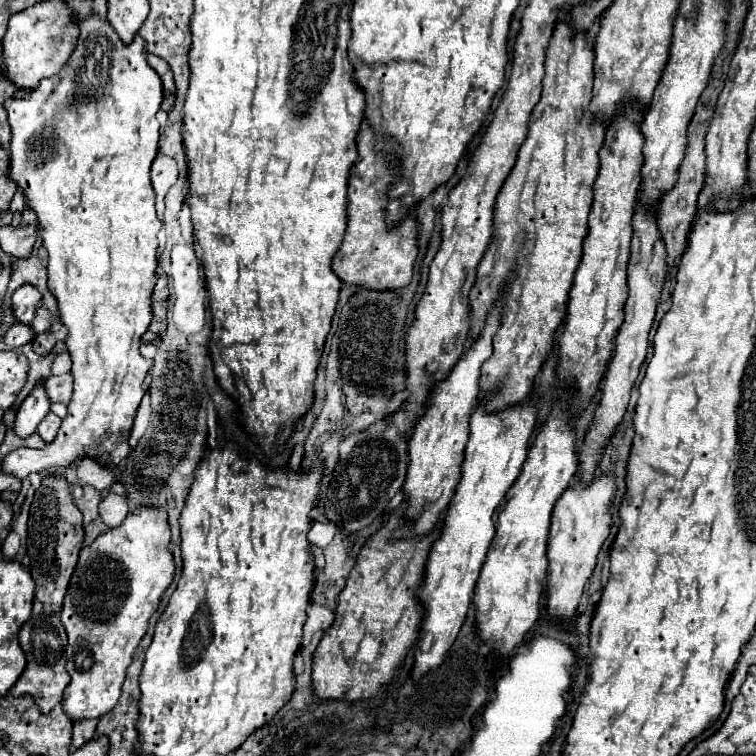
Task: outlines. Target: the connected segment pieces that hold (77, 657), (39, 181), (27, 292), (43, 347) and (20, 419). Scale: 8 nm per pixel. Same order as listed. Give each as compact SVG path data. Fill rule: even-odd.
M137 509L137 513L129 513L119 527L109 529L89 547L81 549L59 613L69 635L67 671L71 675L61 705L71 721L99 719L117 705L133 651L175 575L169 537L171 531L165 509Z
M89 15L85 19L79 19L77 25L81 29L81 35L79 35L79 43L77 43L73 55L69 57L67 65L57 75L41 79L39 87L33 89L27 97L5 101L5 111L7 111L7 119L9 119L9 125L11 125L9 179L15 181L17 187L23 191L27 207L35 211L37 225L43 229L41 231L41 239L43 239L43 245L45 245L45 249L49 253L49 257L47 257L47 271L49 271L47 287L55 295L57 307L59 307L59 319L61 319L61 323L69 331L65 345L67 345L69 357L73 361L71 375L75 379L73 395L71 395L71 401L67 403L67 417L61 423L57 439L51 445L45 445L45 449L21 447L21 449L9 453L3 459L1 471L3 473L11 473L11 475L15 475L19 479L25 479L29 473L43 471L47 467L69 467L71 463L75 463L81 457L93 457L95 461L103 461L105 467L117 467L123 459L127 459L127 455L131 451L131 447L129 447L129 433L131 433L133 419L135 419L135 413L139 409L139 403L147 395L145 377L147 377L149 369L153 367L153 361L145 359L139 353L139 347L141 347L141 335L149 329L149 323L153 319L151 293L153 293L153 285L157 281L157 233L161 229L161 221L159 221L157 211L155 211L155 191L151 187L149 169L151 169L151 163L153 163L153 159L157 155L159 123L155 119L155 113L159 111L159 105L161 105L161 99L163 99L163 87L161 87L159 75L149 67L149 63L145 59L147 55L145 55L143 39L139 35L133 39L131 45L121 45L121 39L111 29L107 19L99 19L95 15Z
M33 285L19 287L11 297L11 309L15 315L15 321L21 325L29 325L35 317L35 307L41 301L41 293Z
M45 331L45 333L41 333L41 335L35 337L35 341L33 341L33 351L45 355L45 353L51 353L51 351L53 351L53 345L55 345L53 333Z
M39 383L17 409L17 419L13 427L15 435L21 439L27 439L29 435L33 435L37 431L37 425L47 413L49 413L49 399L45 395L43 383Z

